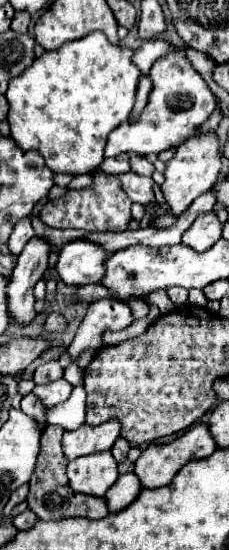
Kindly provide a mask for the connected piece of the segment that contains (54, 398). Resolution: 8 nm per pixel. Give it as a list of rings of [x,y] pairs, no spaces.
[[[58,379],[58,381],[52,381],[44,387],[34,387],[34,393],[42,399],[42,403],[46,407],[54,407],[54,405],[64,403],[68,399],[68,395],[72,393],[72,385],[66,379]]]

